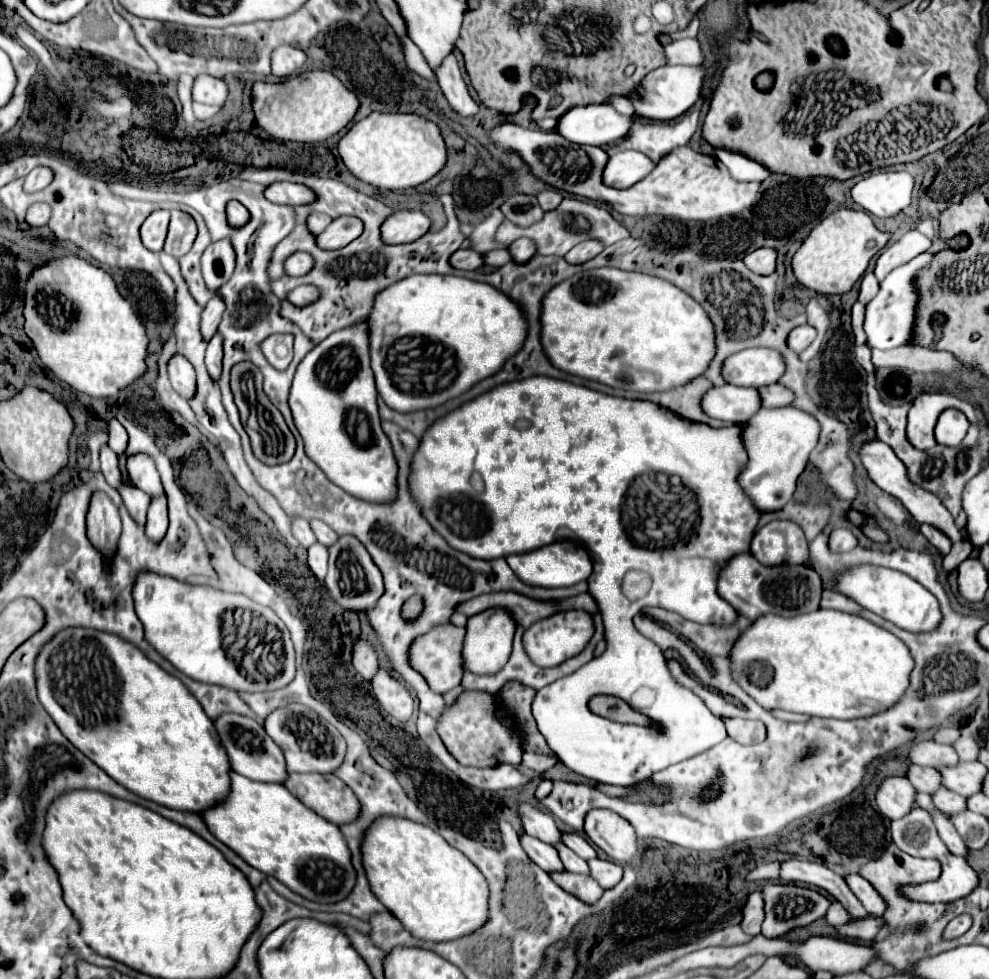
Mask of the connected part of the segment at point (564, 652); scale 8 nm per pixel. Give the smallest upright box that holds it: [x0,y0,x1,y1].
[523,611,595,667]

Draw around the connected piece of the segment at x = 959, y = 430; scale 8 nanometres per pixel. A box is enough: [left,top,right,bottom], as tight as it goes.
[935,409,969,447]

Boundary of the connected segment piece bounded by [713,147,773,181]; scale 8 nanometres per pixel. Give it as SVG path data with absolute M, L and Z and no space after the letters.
M721 147L713 151L715 151L715 157L727 165L731 177L737 181L765 181L767 177L773 175L767 167L763 167L763 163L749 159L747 155L739 151L721 149Z

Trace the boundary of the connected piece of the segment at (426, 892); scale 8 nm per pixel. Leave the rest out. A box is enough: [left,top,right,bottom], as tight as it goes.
[363,817,491,941]

